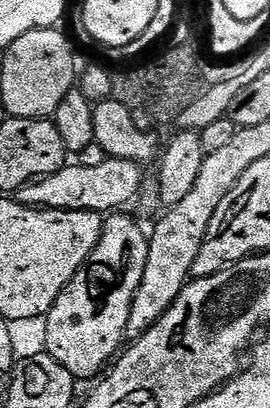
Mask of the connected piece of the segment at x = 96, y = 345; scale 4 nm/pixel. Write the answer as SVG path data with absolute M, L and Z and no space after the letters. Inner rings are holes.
M112 214L104 220L98 246L94 246L88 261L74 274L62 294L58 294L47 315L47 353L80 382L91 376L99 377L121 351L128 336L130 306L146 271L148 236L138 221L124 215L128 214Z

